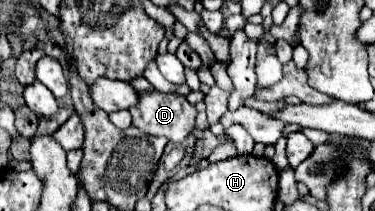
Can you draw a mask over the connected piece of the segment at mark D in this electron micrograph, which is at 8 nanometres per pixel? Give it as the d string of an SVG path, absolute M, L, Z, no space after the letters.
M142 92L138 106L130 108L132 126L150 136L182 142L196 126L196 108L176 94Z

